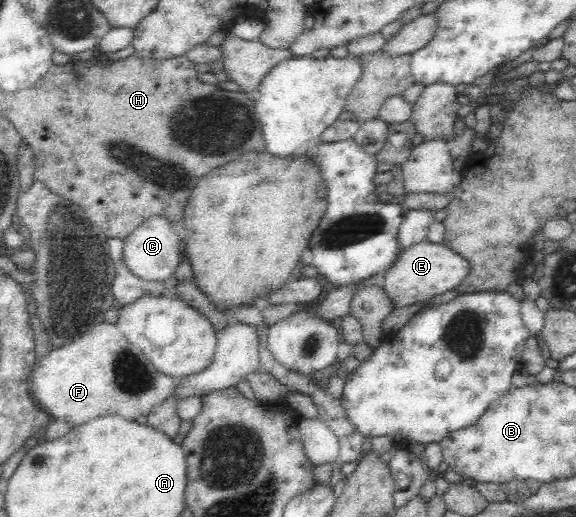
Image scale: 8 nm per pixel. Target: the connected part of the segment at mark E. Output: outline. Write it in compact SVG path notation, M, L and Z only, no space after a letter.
M428 240L407 248L384 274L380 287L392 303L392 310L422 303L433 296L453 290L470 273L470 264L442 243Z

